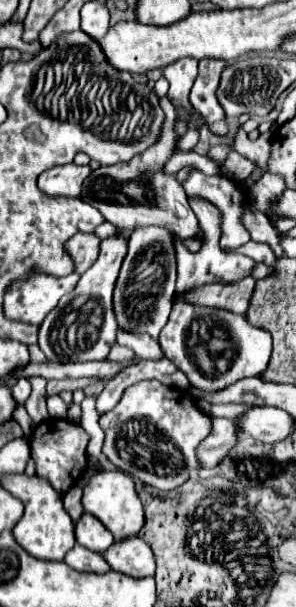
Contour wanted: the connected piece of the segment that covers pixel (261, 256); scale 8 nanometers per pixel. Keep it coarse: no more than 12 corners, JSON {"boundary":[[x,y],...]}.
{"boundary":[[248,241],[238,253],[256,263],[274,265],[274,253],[268,245]]}

